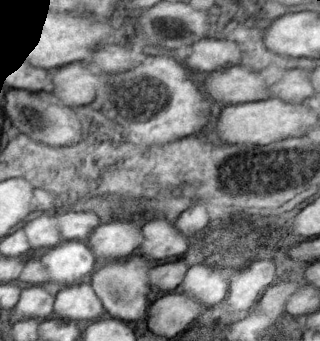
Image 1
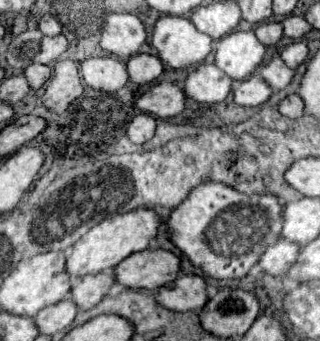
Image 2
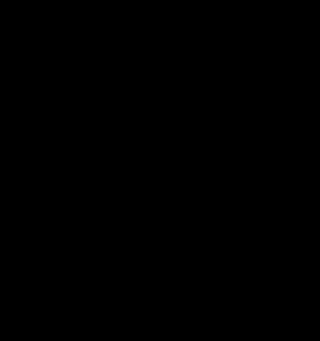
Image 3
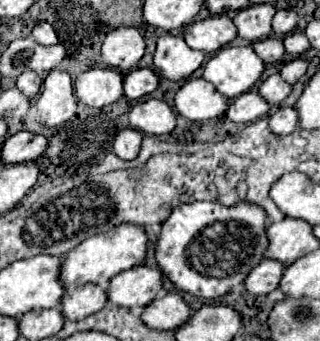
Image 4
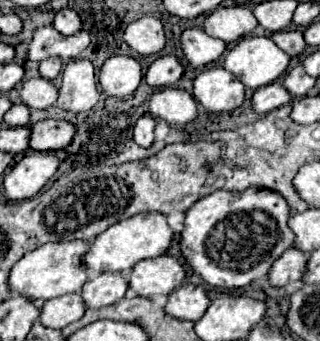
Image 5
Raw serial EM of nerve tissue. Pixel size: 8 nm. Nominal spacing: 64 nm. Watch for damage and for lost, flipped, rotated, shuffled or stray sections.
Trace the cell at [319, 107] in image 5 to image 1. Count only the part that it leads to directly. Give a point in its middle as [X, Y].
[41, 200]

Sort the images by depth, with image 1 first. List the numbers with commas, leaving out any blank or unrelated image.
1, 2, 4, 5

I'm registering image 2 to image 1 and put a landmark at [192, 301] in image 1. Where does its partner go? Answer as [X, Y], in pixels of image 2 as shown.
[106, 57]

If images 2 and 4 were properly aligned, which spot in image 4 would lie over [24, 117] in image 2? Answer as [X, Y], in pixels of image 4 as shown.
[14, 137]

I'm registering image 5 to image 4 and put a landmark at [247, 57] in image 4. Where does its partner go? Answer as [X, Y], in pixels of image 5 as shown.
[266, 49]

